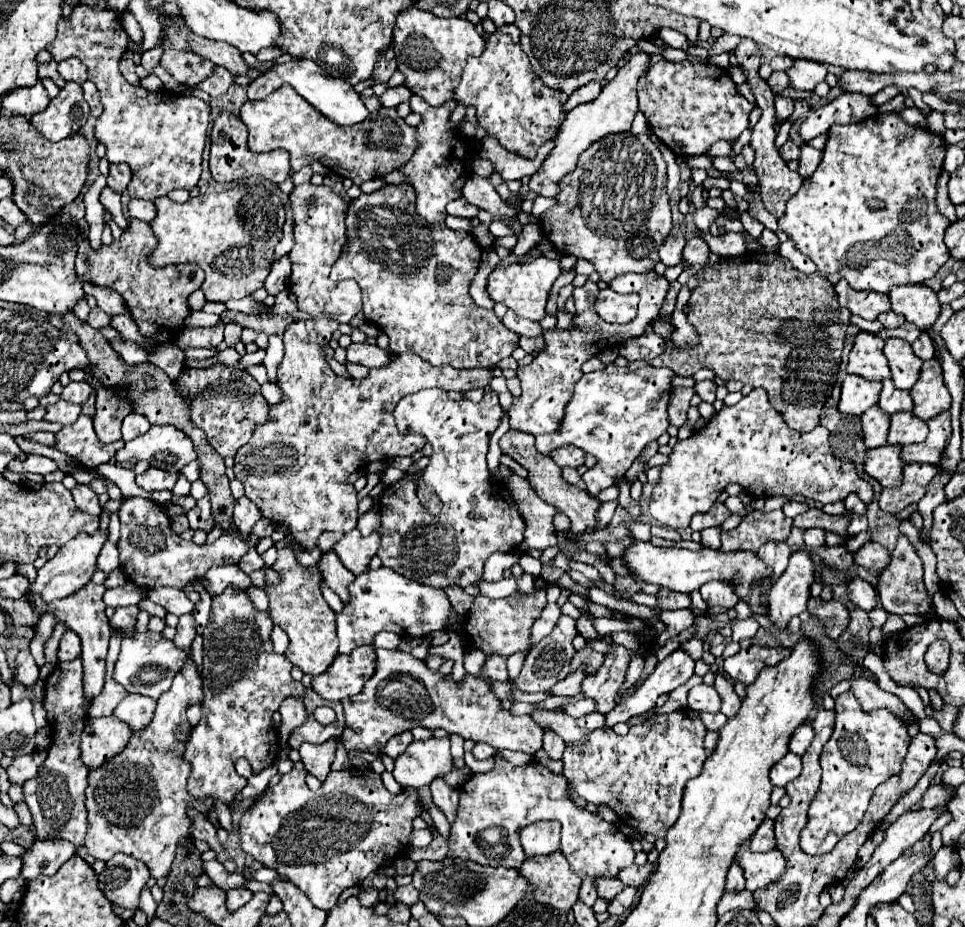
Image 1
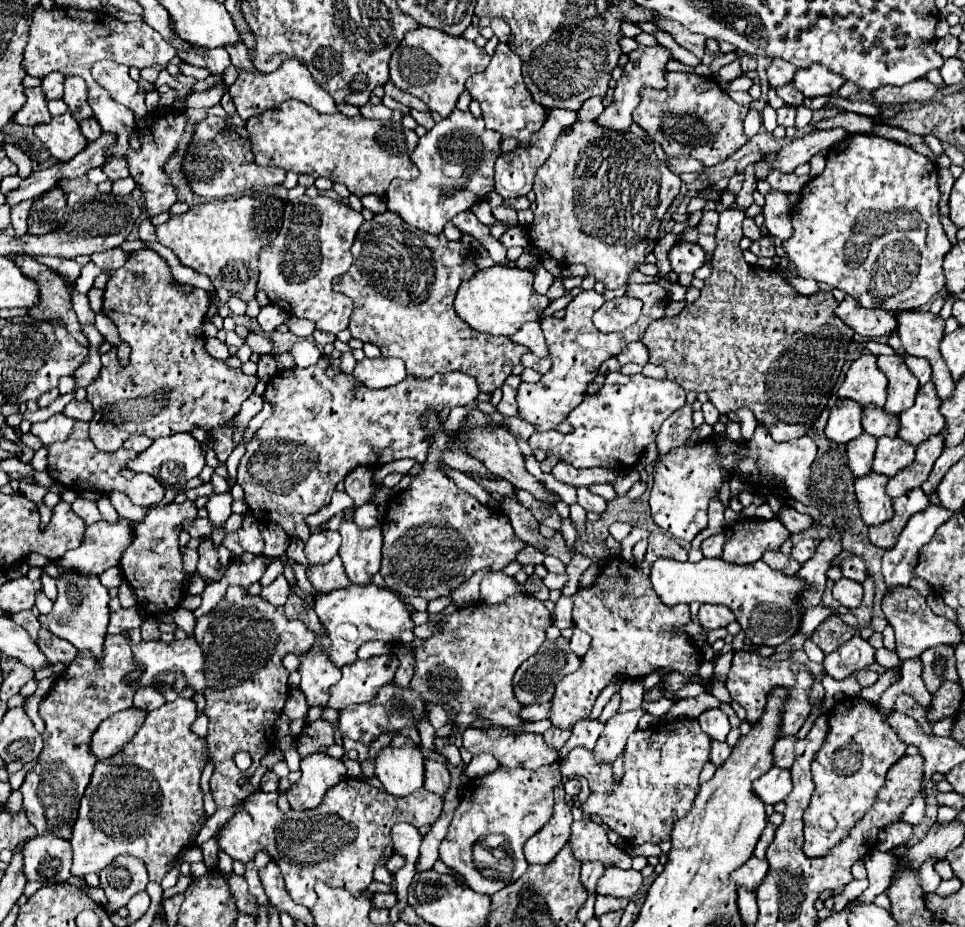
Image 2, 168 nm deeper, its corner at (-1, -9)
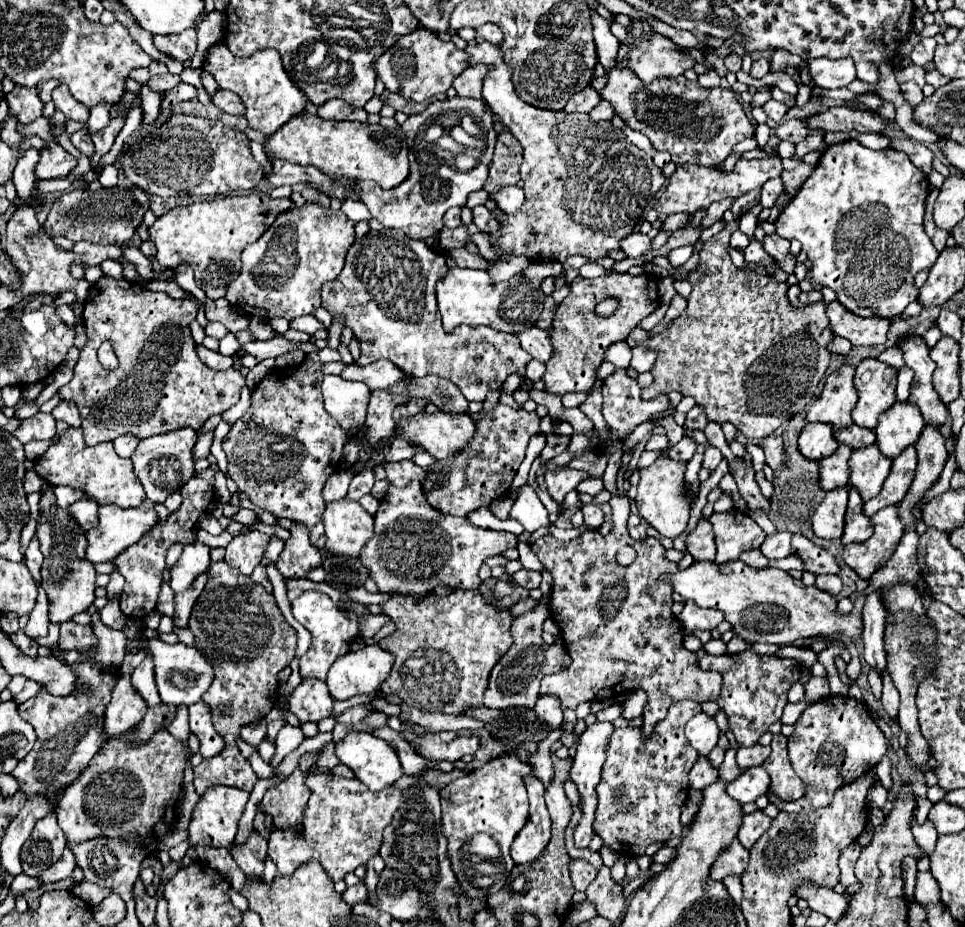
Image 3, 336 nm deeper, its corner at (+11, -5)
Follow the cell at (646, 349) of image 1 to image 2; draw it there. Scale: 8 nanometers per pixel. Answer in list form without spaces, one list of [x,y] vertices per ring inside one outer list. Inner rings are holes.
[[[632,342],[628,344],[618,356],[618,362],[624,366],[624,364],[630,364],[630,362],[636,362],[640,366],[644,366],[648,360],[650,360],[650,354],[648,354],[648,348],[642,344],[642,342]]]

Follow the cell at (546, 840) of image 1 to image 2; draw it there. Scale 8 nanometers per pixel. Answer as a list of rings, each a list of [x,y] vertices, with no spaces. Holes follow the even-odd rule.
[[[558,784],[554,788],[554,814],[548,820],[548,824],[536,832],[526,844],[524,844],[524,854],[528,864],[548,864],[568,842],[570,836],[570,824],[572,824],[572,814],[570,806],[564,800],[564,784]]]

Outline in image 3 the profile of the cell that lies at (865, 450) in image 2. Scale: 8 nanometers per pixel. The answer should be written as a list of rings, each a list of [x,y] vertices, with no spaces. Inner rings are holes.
[[[840,444],[832,456],[828,456],[820,462],[820,488],[824,492],[848,484],[850,454],[852,452],[848,452],[848,448],[844,448],[844,444]]]

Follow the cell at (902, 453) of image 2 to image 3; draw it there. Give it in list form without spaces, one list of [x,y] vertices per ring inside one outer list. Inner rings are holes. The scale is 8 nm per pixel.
[[[872,444],[872,448],[852,452],[848,462],[850,484],[860,492],[864,502],[880,494],[882,484],[890,472],[890,464],[890,460],[884,460],[884,456],[876,452],[876,444]]]

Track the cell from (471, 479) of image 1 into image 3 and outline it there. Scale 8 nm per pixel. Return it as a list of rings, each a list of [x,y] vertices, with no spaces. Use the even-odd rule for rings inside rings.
[[[400,460],[400,462],[386,462],[384,464],[384,470],[386,470],[386,478],[388,478],[388,492],[386,496],[380,500],[380,508],[374,516],[374,536],[368,540],[368,544],[364,546],[364,550],[360,552],[360,560],[362,564],[370,570],[370,578],[376,580],[380,592],[412,592],[412,594],[428,594],[432,588],[436,586],[452,586],[452,588],[466,588],[466,590],[476,590],[480,586],[480,578],[478,578],[478,570],[482,566],[482,562],[488,558],[488,556],[494,556],[494,554],[502,554],[504,550],[508,548],[516,548],[516,536],[510,534],[510,532],[498,532],[498,530],[486,530],[486,528],[478,528],[478,526],[472,526],[468,522],[468,518],[456,518],[456,516],[444,516],[442,512],[434,512],[434,508],[424,500],[424,492],[420,488],[420,480],[424,478],[424,470],[420,466],[416,466],[412,460]]]

